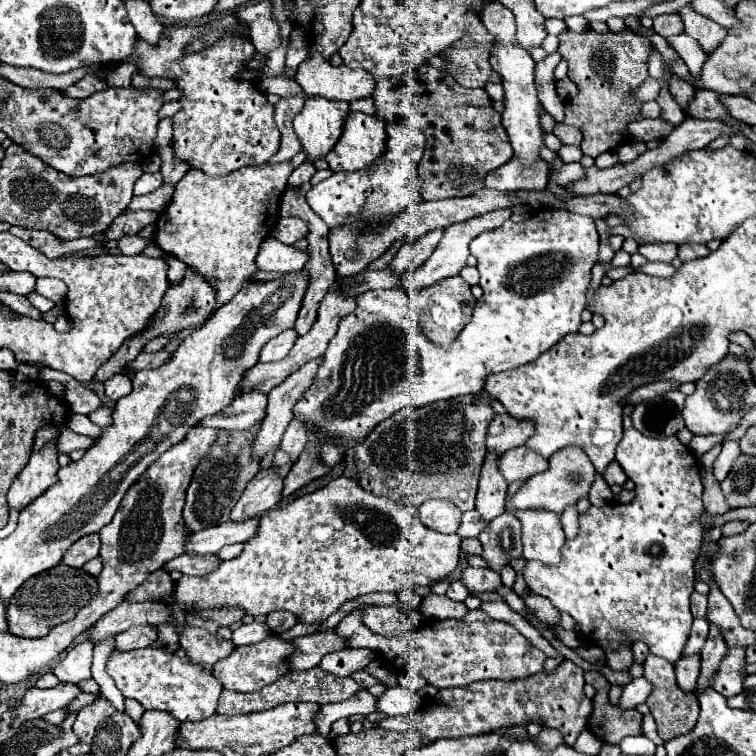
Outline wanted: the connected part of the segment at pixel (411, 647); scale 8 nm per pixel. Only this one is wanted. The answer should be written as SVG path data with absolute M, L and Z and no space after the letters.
M354 610L354 612L350 612L338 626L336 626L336 632L340 632L340 636L348 636L348 644L350 644L350 648L367 648L370 650L374 650L374 652L380 653L384 656L382 658L388 663L392 663L393 659L400 657L404 660L403 666L396 666L395 669L400 669L403 673L398 673L397 680L399 686L400 684L400 674L404 674L404 672L418 672L418 674L422 674L424 678L426 678L426 682L428 684L432 684L432 686L436 686L436 688L452 688L452 686L468 686L468 684L472 684L472 682L476 682L476 680L518 680L518 678L528 678L528 676L532 676L532 674L536 674L536 672L540 672L540 670L544 670L544 660L546 660L546 654L542 652L542 650L538 650L536 646L532 646L512 624L508 624L508 622L502 622L502 620L494 620L494 618L490 618L488 614L484 614L482 610L470 610L464 618L460 618L460 620L436 620L436 622L430 622L430 624L426 624L426 626L422 626L422 628L418 628L418 630L414 630L414 632L404 632L402 637L392 637L387 638L384 636L380 636L378 634L374 634L368 628L364 628L364 624L362 624L362 612L360 610Z

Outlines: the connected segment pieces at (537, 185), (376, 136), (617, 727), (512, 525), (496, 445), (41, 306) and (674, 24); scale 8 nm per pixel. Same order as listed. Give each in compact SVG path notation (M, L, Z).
M516 156L492 170L486 176L486 188L496 190L546 190L550 166L546 160L538 160L532 166L524 166Z
M350 112L342 138L336 142L332 152L328 152L328 168L332 172L356 172L378 158L386 150L386 128L376 116Z
M596 670L584 672L584 680L596 688L594 712L588 720L588 728L606 744L618 744L626 736L642 734L642 714L638 710L624 710L610 704L610 682Z
M508 512L500 514L480 532L480 542L484 546L482 558L488 560L492 570L500 570L508 564L506 556L522 556L520 548L520 520Z
M496 414L486 434L486 448L504 454L510 448L524 446L532 434L534 434L532 420L516 420L508 414Z
M31 292L29 294L29 301L30 303L35 307L37 308L41 313L46 313L47 311L49 311L50 309L52 309L55 304L44 298L43 296L39 295L39 294L36 294L37 292Z
M664 14L664 16L654 18L654 32L658 32L664 38L672 34L680 34L682 30L684 30L684 24L682 24L680 14Z

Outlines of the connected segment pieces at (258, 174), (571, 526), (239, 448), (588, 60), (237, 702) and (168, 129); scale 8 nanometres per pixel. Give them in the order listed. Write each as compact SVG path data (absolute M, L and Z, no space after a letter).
M290 162L280 164L260 164L260 166L248 166L240 168L236 172L228 172L224 176L206 176L202 170L188 170L186 176L176 184L174 198L170 204L166 204L156 220L156 232L154 242L166 252L188 266L192 266L198 274L206 278L208 284L216 290L216 308L226 304L244 284L250 284L250 276L258 270L256 268L256 254L264 238L270 236L274 224L280 214L280 196L288 184L288 176L292 174L294 166Z
M576 506L564 508L560 520L562 520L562 528L566 532L566 538L574 538L578 534L578 510L576 510Z
M256 422L248 430L218 432L218 440L210 446L206 456L196 466L188 494L186 494L184 522L188 530L198 532L212 526L212 508L214 508L214 524L222 524L230 520L230 510L240 500L246 484L260 472L260 460L252 456L252 442L258 430L260 430L260 422Z
M628 28L618 34L598 34L594 30L576 34L572 30L566 30L558 36L558 40L558 54L568 62L568 78L580 90L576 98L566 102L564 122L582 132L584 140L580 148L586 156L596 158L602 152L616 150L628 140L628 122L640 118L640 102L624 102L624 96L628 96L648 78L646 62L652 42Z
M316 666L316 668L310 668L310 670L302 670L302 672L290 672L290 674L282 676L280 680L276 680L274 684L270 684L268 688L262 688L260 692L242 694L242 692L224 690L220 694L216 714L234 716L234 714L262 712L262 710L270 710L270 708L276 708L278 704L286 704L286 702L316 702L316 704L328 704L328 702L318 702L318 700L342 702L342 700L348 700L350 696L354 696L356 692L360 692L360 686L352 678L334 676L334 674L330 674L330 672Z
M164 118L158 124L158 136L156 136L156 150L162 146L168 146L172 142L172 118Z

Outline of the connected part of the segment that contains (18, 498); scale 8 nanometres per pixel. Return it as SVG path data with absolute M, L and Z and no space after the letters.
M58 438L50 440L44 448L38 452L32 452L26 468L18 474L18 478L12 482L8 490L8 506L22 510L28 506L34 498L38 498L42 492L46 492L52 484L56 484L58 476Z

